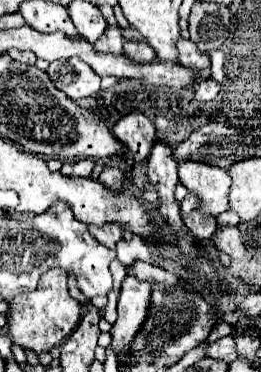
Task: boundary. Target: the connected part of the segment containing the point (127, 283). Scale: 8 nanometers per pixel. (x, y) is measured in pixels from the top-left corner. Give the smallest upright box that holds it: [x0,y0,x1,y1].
[111,275,151,353]

